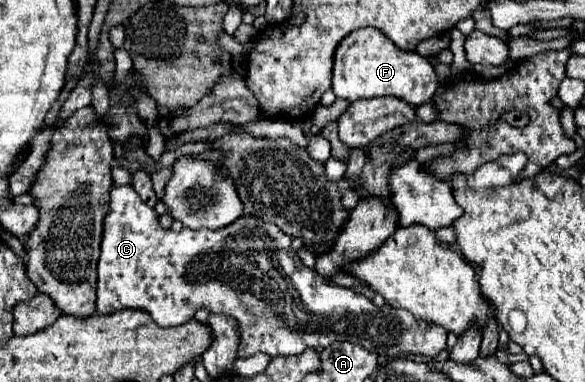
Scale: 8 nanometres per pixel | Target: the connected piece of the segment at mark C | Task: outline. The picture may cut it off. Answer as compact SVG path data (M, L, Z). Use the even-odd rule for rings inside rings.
M114 186L110 192L110 212L104 220L102 254L98 260L96 310L100 314L112 314L122 308L138 308L150 312L156 324L168 328L192 320L198 306L206 306L210 312L230 314L240 322L240 358L248 358L256 352L270 356L294 356L302 354L306 348L322 350L332 342L348 340L370 352L374 350L380 364L384 364L384 358L396 360L404 356L432 360L446 348L444 328L428 324L426 320L416 320L412 312L404 312L388 304L378 308L366 296L352 292L350 288L330 284L326 278L306 268L300 258L296 258L290 244L292 240L278 226L246 214L220 230L164 230L154 208L146 206L132 186Z

